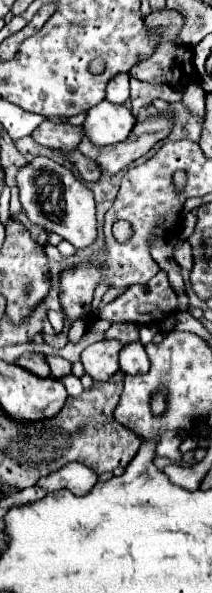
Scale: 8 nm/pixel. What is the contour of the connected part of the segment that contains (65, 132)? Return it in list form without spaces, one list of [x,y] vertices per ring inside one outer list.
[[[52,121],[40,123],[32,133],[34,141],[38,141],[40,145],[46,145],[46,147],[56,147],[56,149],[78,147],[82,135],[84,135],[82,127],[74,127],[74,125],[68,125],[68,123],[56,125]]]

